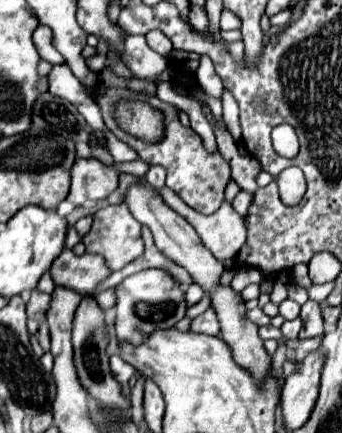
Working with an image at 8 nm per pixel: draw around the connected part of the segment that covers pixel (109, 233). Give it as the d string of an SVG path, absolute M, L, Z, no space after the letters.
M109 205L107 209L101 209L93 215L93 225L89 233L83 237L83 243L87 247L87 253L101 255L105 259L105 265L115 271L123 269L127 263L131 263L135 257L143 253L143 239L141 239L141 223L133 219L127 205Z

